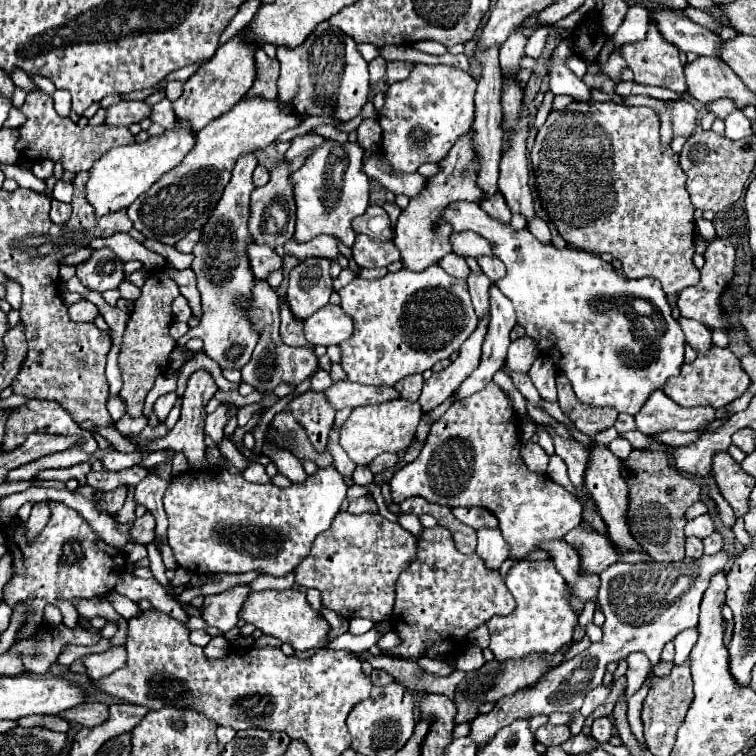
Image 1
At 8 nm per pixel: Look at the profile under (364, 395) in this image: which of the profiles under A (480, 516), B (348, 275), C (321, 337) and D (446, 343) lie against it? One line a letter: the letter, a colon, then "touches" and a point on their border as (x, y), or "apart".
A: apart
B: apart
C: apart
D: touches (368, 384)

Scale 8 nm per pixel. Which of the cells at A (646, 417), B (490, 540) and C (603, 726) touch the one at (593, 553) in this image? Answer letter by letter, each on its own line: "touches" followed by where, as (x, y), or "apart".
A: apart
B: apart
C: apart

